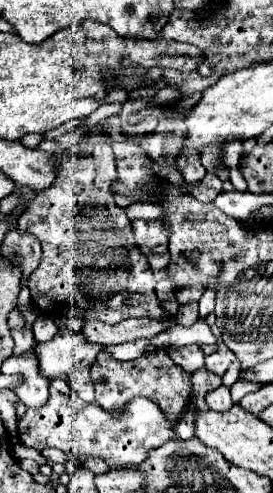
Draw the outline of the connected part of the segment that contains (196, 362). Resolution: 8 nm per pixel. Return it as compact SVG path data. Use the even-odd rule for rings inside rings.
M189 344L189 346L165 346L165 350L169 352L171 360L175 364L179 364L185 372L195 372L197 368L203 368L203 350L197 344Z

